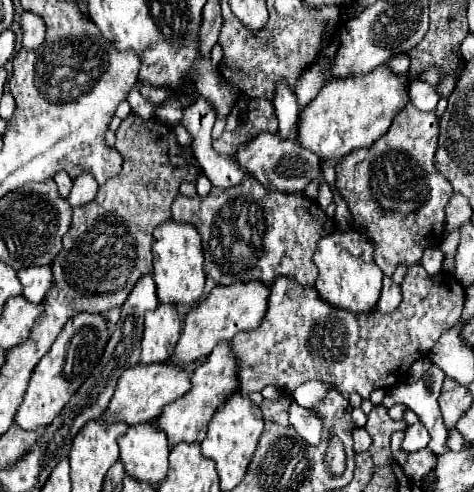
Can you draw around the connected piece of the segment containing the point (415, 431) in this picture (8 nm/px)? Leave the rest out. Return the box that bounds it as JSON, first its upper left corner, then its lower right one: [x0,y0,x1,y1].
[402,422,430,452]

